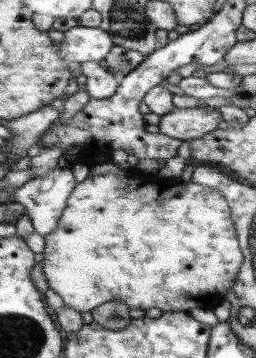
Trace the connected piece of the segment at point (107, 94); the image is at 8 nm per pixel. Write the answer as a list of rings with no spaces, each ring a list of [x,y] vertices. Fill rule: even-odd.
[[[100,62],[84,63],[81,69],[88,78],[88,92],[92,99],[106,100],[117,94],[122,84],[122,78],[111,73]]]

